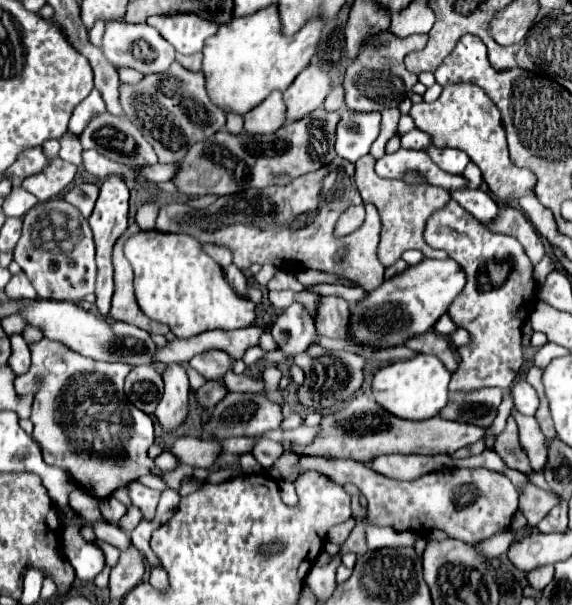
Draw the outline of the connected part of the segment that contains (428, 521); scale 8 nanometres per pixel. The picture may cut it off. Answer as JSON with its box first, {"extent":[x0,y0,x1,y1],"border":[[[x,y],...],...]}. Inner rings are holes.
{"extent":[302,459,518,555],"border":[[[302,459],[302,467],[320,471],[334,479],[340,485],[352,483],[366,497],[368,513],[362,523],[358,523],[350,537],[340,545],[338,555],[356,553],[362,555],[366,547],[366,525],[392,527],[396,531],[430,531],[440,529],[450,537],[456,537],[464,543],[478,543],[496,533],[502,533],[510,527],[512,515],[518,509],[518,493],[510,479],[504,473],[490,469],[440,469],[426,473],[414,481],[398,481],[384,477],[358,461],[352,459]]]}

